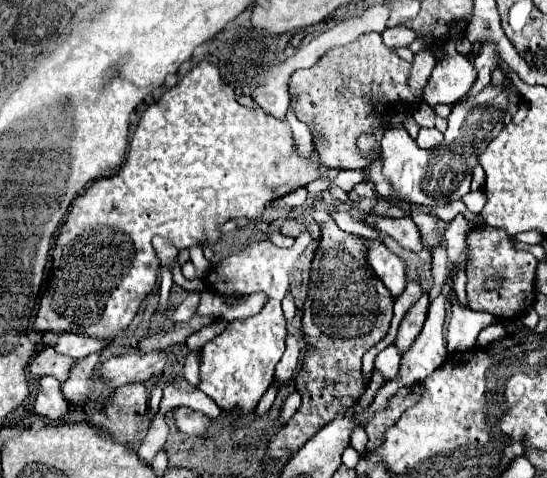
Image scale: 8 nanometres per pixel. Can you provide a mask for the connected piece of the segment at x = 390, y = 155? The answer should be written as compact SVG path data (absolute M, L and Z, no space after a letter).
M505 79L505 83L511 87L509 91L505 87L487 85L475 99L457 103L451 109L451 115L447 119L447 131L443 133L445 135L443 147L441 145L431 149L417 147L417 143L411 139L411 135L405 131L401 123L385 131L381 139L383 173L391 179L399 199L417 205L439 207L457 201L469 193L473 169L479 165L477 157L487 149L491 139L495 139L503 129L503 117L509 107L509 99L517 95L517 89L511 85L511 81Z

